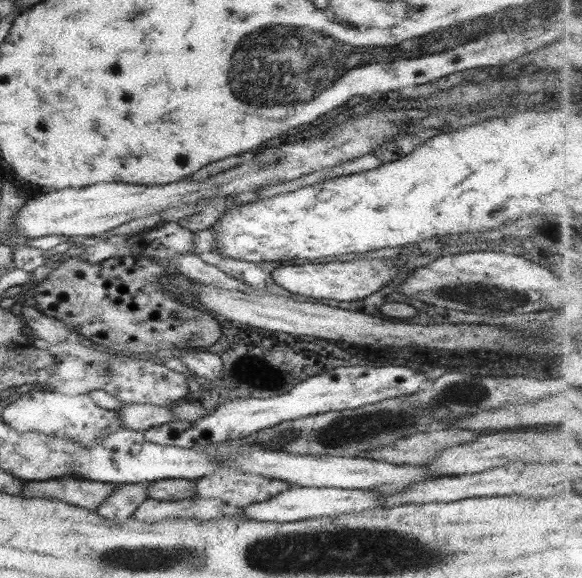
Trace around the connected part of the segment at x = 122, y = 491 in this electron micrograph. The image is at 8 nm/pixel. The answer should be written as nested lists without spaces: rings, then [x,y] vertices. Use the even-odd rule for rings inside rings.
[[[145,483],[115,485],[113,493],[98,505],[95,513],[104,520],[124,522],[147,497]]]

